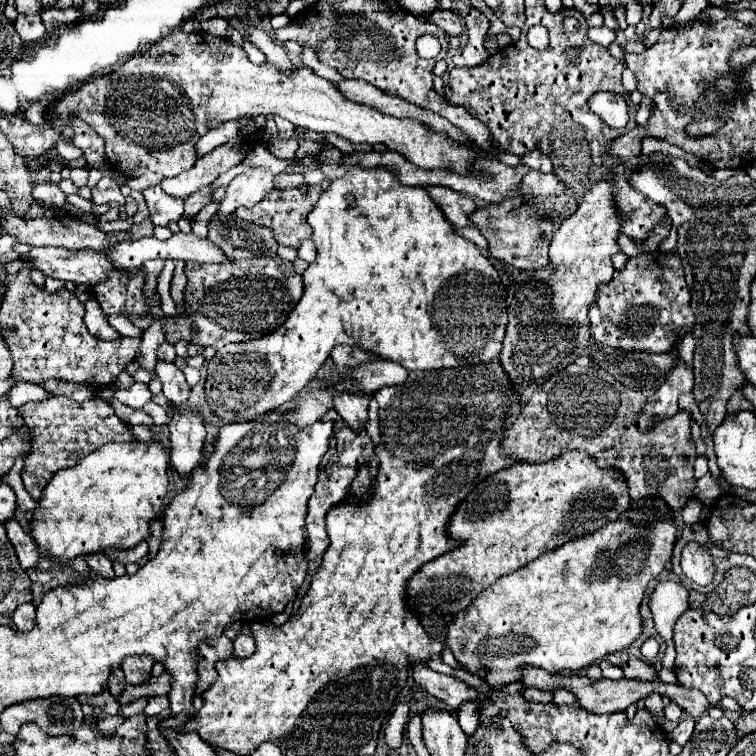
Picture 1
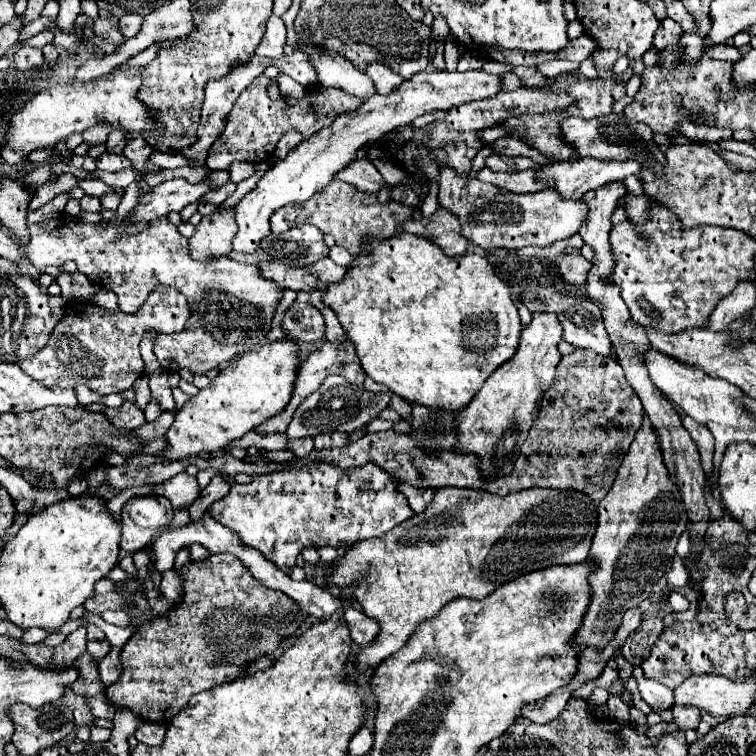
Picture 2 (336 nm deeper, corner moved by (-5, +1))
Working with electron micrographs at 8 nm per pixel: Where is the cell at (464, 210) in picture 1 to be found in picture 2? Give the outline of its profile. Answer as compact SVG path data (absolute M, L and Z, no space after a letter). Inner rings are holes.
M357 159L351 161L345 169L341 169L337 173L337 179L355 185L359 191L373 191L379 193L381 187L385 185L383 177L379 175L379 171L373 167L373 163L369 159Z

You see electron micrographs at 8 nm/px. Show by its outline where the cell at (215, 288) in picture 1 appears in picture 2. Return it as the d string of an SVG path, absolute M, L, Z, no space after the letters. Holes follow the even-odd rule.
M297 291L297 299L287 309L281 329L293 337L299 337L303 343L321 343L325 341L325 321L319 309L313 307L307 291Z

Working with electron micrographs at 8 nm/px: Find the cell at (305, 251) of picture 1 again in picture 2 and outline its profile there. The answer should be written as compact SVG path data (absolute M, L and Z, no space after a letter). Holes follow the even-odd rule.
M331 247L329 249L329 257L337 263L337 265L343 265L343 267L349 267L353 263L353 255L349 255L349 251L345 251L343 247Z

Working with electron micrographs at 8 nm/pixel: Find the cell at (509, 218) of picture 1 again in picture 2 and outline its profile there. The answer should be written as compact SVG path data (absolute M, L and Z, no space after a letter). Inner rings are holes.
M437 207L437 211L431 217L403 223L401 231L431 239L449 257L463 255L467 251L467 239L461 235L461 223L457 215L453 215L449 209L443 207Z

